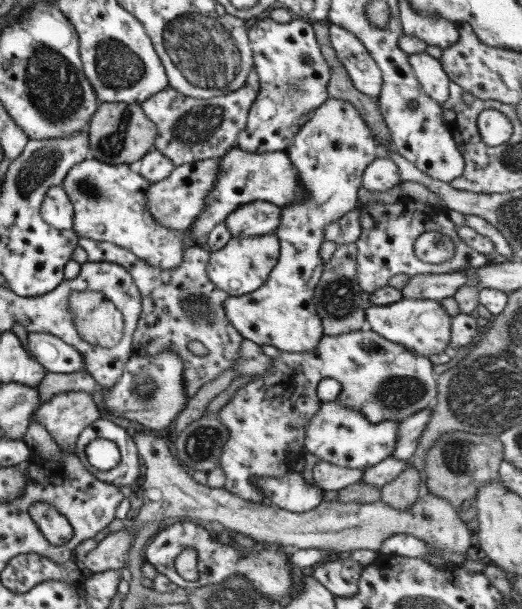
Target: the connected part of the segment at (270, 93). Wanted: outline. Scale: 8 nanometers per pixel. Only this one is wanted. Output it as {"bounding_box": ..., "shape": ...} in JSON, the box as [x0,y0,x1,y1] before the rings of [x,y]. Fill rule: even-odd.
{"bounding_box":[236,18,330,154],"shape":[[[258,18],[248,24],[248,40],[254,72],[258,76],[258,92],[248,110],[244,130],[236,138],[236,148],[248,154],[288,152],[294,136],[300,134],[300,120],[320,110],[328,100],[326,86],[330,82],[330,64],[326,64],[320,52],[312,24],[304,18],[292,18],[288,24]]]}

